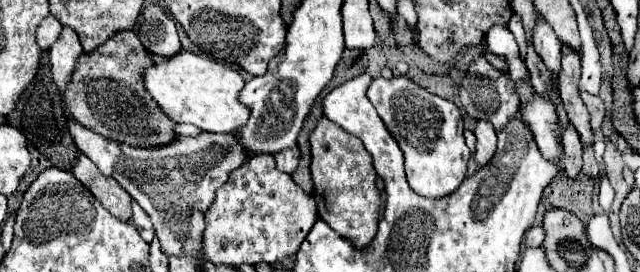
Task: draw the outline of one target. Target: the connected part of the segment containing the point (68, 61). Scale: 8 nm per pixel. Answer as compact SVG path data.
M63 27L61 37L53 43L53 47L49 51L53 81L57 83L61 93L67 91L67 87L71 83L71 73L75 71L75 65L81 55L83 55L83 47L79 43L77 33L69 27Z

